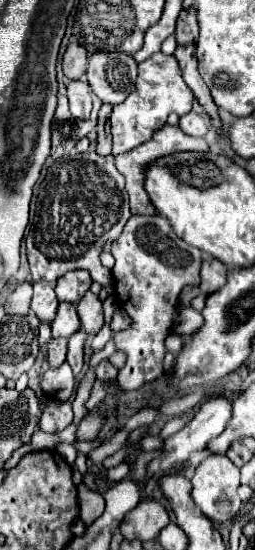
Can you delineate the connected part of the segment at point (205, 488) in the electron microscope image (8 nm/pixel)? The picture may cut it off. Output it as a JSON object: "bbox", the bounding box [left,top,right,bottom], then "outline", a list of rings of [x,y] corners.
{"bbox":[191,455,239,523],"outline":[[[209,455],[191,479],[193,501],[213,523],[231,521],[239,509],[239,469],[225,455]]]}

